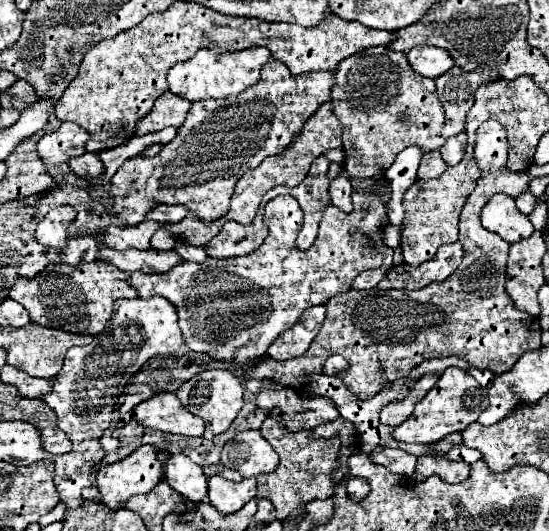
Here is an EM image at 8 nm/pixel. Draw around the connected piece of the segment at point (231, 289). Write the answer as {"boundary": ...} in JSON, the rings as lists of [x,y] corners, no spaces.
{"boundary":[[[378,178],[374,180],[370,190],[352,190],[352,206],[354,206],[352,212],[344,212],[334,204],[326,206],[320,220],[320,232],[308,250],[300,250],[296,246],[298,204],[292,196],[286,194],[286,196],[276,196],[266,204],[264,224],[268,226],[268,238],[252,254],[238,258],[222,258],[222,260],[208,258],[202,264],[180,262],[178,266],[174,266],[164,274],[132,272],[128,276],[128,284],[136,288],[138,298],[162,296],[176,306],[184,342],[188,342],[188,348],[192,352],[208,354],[210,358],[220,362],[224,360],[236,360],[240,364],[254,362],[254,358],[258,358],[268,350],[268,346],[274,342],[274,338],[280,332],[292,328],[298,322],[300,314],[308,306],[326,304],[334,294],[348,292],[354,278],[368,268],[392,266],[394,250],[384,244],[384,230],[388,226],[386,202],[382,200],[380,194],[384,186],[386,186],[384,178]]]}

